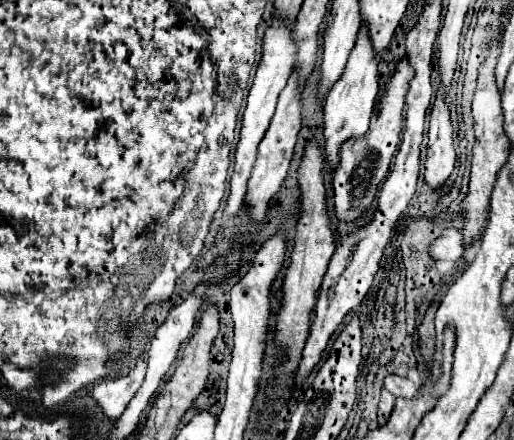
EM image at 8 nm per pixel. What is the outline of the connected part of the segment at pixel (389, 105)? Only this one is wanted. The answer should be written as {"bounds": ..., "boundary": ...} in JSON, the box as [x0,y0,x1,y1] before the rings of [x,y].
{"bounds":[334,59,414,223],"boundary":[[[402,59],[394,77],[386,83],[386,95],[382,97],[366,135],[354,137],[354,141],[346,141],[346,145],[342,145],[342,165],[338,165],[338,173],[334,175],[334,207],[338,221],[350,223],[362,219],[364,211],[372,207],[372,201],[378,195],[378,185],[382,185],[388,175],[392,155],[400,143],[402,97],[406,95],[406,81],[410,75],[414,73],[410,73],[410,65],[406,65],[406,59]]]}

